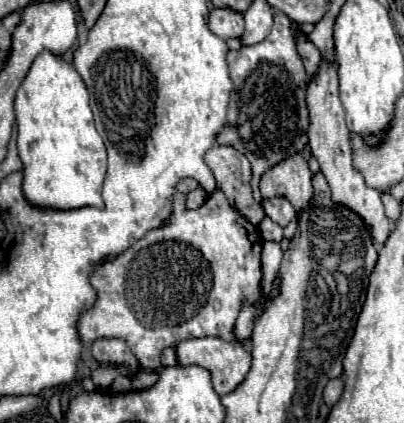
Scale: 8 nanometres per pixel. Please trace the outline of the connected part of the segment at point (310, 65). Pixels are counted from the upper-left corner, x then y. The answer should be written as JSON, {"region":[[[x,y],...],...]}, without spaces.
{"region":[[[291,21],[291,29],[293,29],[293,33],[295,33],[295,47],[297,47],[297,53],[299,53],[301,61],[303,61],[303,65],[305,65],[305,69],[307,69],[307,75],[313,77],[315,71],[317,71],[317,67],[319,67],[321,53],[319,53],[319,49],[301,33],[301,29],[299,29],[297,23]]]}

